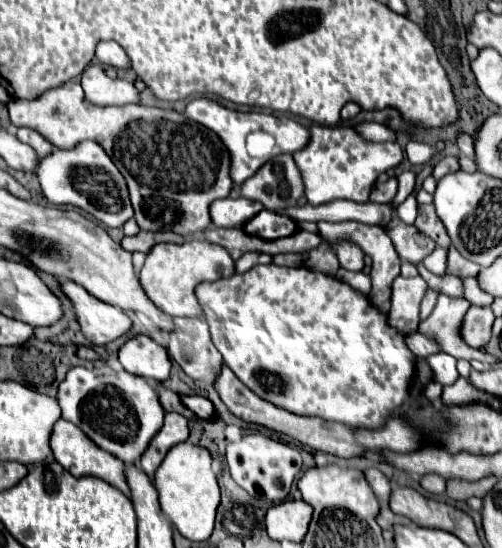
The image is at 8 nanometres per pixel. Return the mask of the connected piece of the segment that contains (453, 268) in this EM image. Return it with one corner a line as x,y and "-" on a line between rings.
453,245
449,247
449,257
447,257
447,273
455,275
455,277
471,277
477,275
481,269
481,265
465,259

